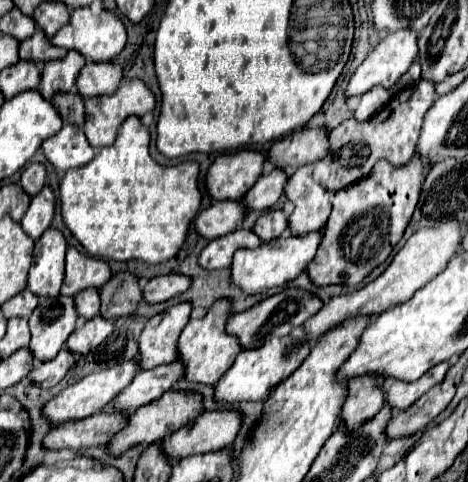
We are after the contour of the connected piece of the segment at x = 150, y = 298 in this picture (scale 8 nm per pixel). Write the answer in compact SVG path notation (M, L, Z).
M165 274L151 278L143 288L143 300L147 304L159 304L169 298L179 296L189 288L189 278L183 274Z

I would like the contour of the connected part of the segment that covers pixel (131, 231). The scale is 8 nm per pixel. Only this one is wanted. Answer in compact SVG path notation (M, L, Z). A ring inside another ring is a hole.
M129 116L121 124L113 146L101 148L87 166L65 172L59 184L63 222L89 256L109 258L117 262L127 262L135 258L147 264L161 264L171 260L183 246L189 224L201 206L201 192L197 188L199 164L181 162L177 166L159 166L149 156L149 140L149 132L139 122L139 118Z

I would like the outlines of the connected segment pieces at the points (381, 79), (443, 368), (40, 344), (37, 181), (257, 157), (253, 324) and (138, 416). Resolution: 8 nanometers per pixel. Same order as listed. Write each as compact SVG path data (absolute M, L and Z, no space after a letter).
M397 30L393 34L387 34L375 48L373 52L369 52L369 56L365 58L365 62L353 72L347 88L345 88L345 98L353 98L353 96L361 96L377 86L383 88L391 88L413 64L413 60L417 58L417 34L413 30Z
M437 364L429 372L425 372L419 380L415 382L389 382L385 386L385 404L391 406L393 410L407 410L415 400L419 400L429 388L439 384L449 370L449 364Z
M57 296L41 300L29 318L29 350L33 352L33 358L39 362L55 358L69 334L75 330L75 324L77 312L73 298Z
M29 164L23 174L21 174L21 188L29 194L29 196L35 196L37 192L41 192L41 188L45 186L45 166L43 164Z
M241 150L219 156L205 174L205 186L215 200L241 200L263 174L267 156L255 150Z
M287 288L263 302L259 302L257 306L241 312L241 314L233 314L227 324L225 324L225 330L231 334L231 336L237 336L239 340L239 346L241 350L251 350L251 348L259 348L261 344L269 342L273 336L281 338L281 336L287 336L293 328L301 326L309 316L313 316L319 308L321 308L321 300L301 292L301 290L295 290L295 288Z
M165 392L159 400L153 400L145 406L141 406L139 410L131 412L127 416L127 428L121 428L121 432L117 436L113 436L111 442L107 442L107 448L113 456L121 456L125 450L137 446L137 444L153 444L163 440L165 436L177 432L177 428L183 428L185 424L189 424L195 416L199 416L203 412L203 400L199 394L183 394L183 392Z

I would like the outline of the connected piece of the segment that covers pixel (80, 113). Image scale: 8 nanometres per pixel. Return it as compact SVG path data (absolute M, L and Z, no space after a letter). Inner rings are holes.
M77 92L57 94L51 98L51 102L65 122L81 128L81 124L85 122L85 104L83 104L83 98L77 96Z

